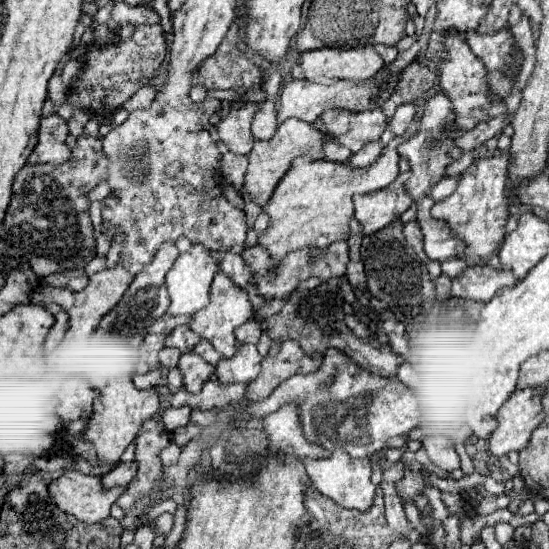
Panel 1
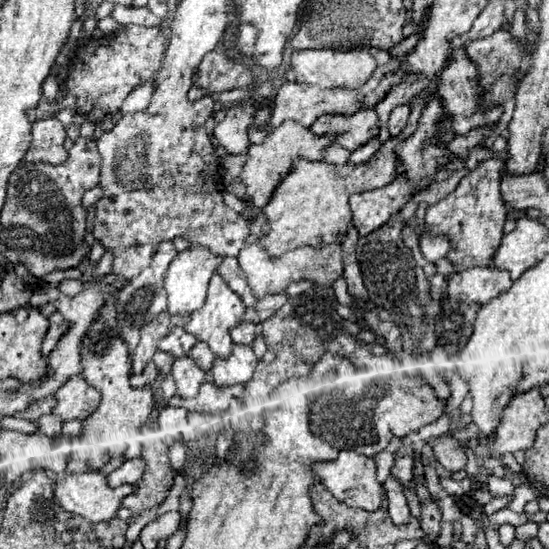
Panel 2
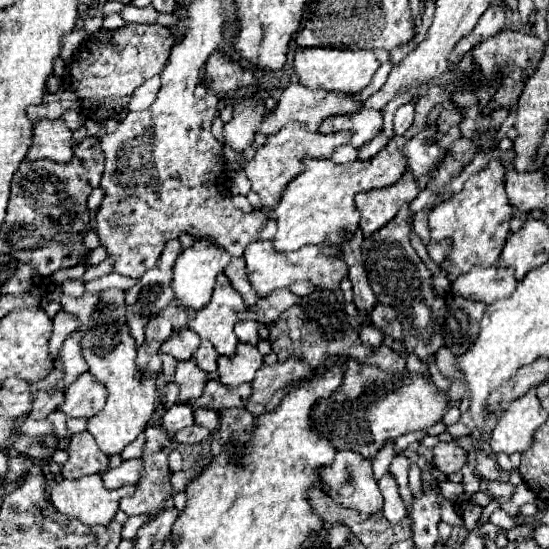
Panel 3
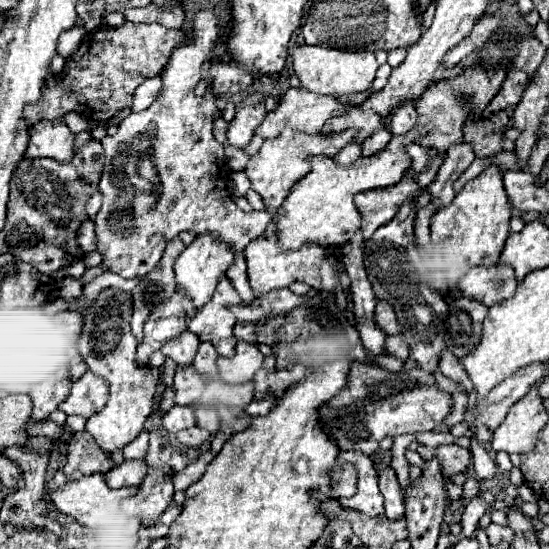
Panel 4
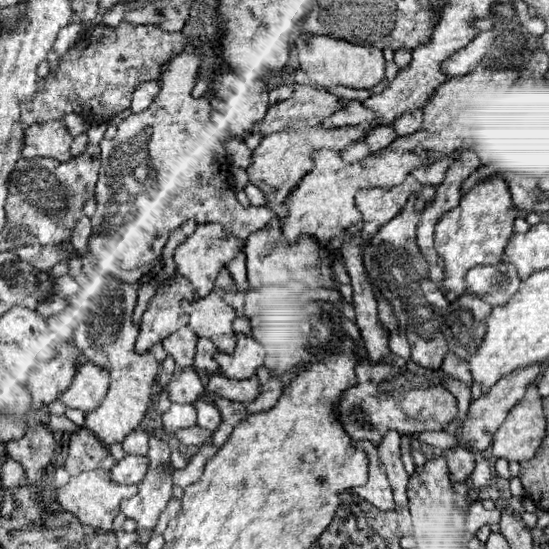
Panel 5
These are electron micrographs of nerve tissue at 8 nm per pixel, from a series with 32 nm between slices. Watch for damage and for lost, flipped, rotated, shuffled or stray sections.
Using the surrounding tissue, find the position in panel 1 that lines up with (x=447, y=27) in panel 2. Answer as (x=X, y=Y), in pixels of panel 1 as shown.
(x=452, y=26)

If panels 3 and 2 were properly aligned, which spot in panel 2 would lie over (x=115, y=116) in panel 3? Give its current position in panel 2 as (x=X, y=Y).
(x=110, y=117)

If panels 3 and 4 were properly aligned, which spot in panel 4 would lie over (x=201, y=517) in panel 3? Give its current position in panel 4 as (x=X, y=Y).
(x=201, y=517)

